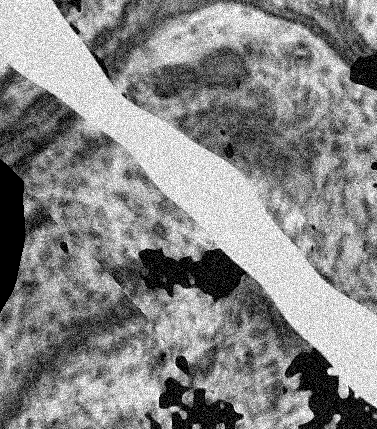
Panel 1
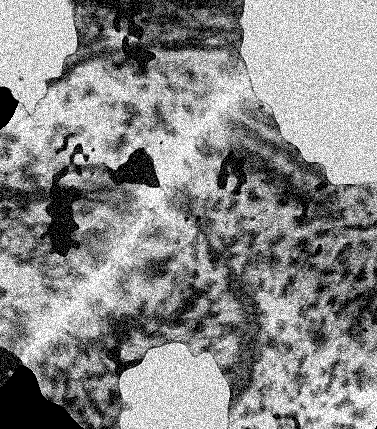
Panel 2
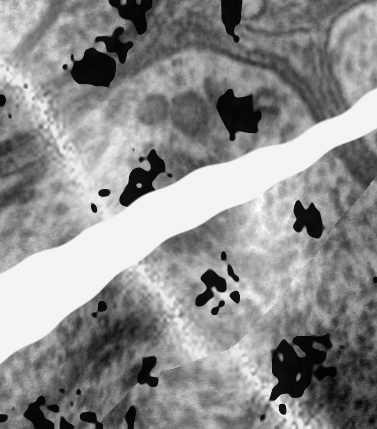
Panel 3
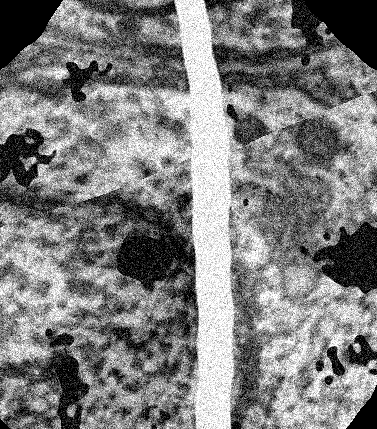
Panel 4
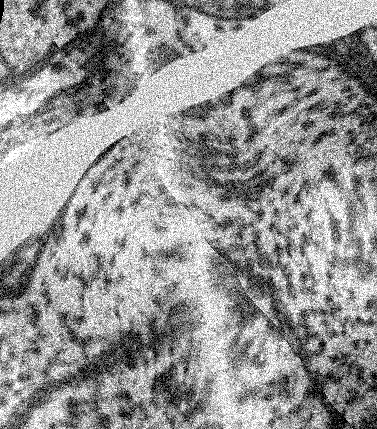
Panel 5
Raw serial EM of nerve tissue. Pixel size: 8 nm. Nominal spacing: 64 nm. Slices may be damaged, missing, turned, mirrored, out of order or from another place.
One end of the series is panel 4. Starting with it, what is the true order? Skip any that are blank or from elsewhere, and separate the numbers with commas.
4, 1, 3, 5, 2

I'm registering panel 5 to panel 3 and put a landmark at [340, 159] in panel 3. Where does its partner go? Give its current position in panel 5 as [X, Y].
[355, 81]

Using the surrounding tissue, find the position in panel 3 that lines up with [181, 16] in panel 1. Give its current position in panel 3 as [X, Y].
[168, 51]

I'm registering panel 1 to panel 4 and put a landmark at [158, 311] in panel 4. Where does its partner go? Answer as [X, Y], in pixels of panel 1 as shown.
[207, 328]

